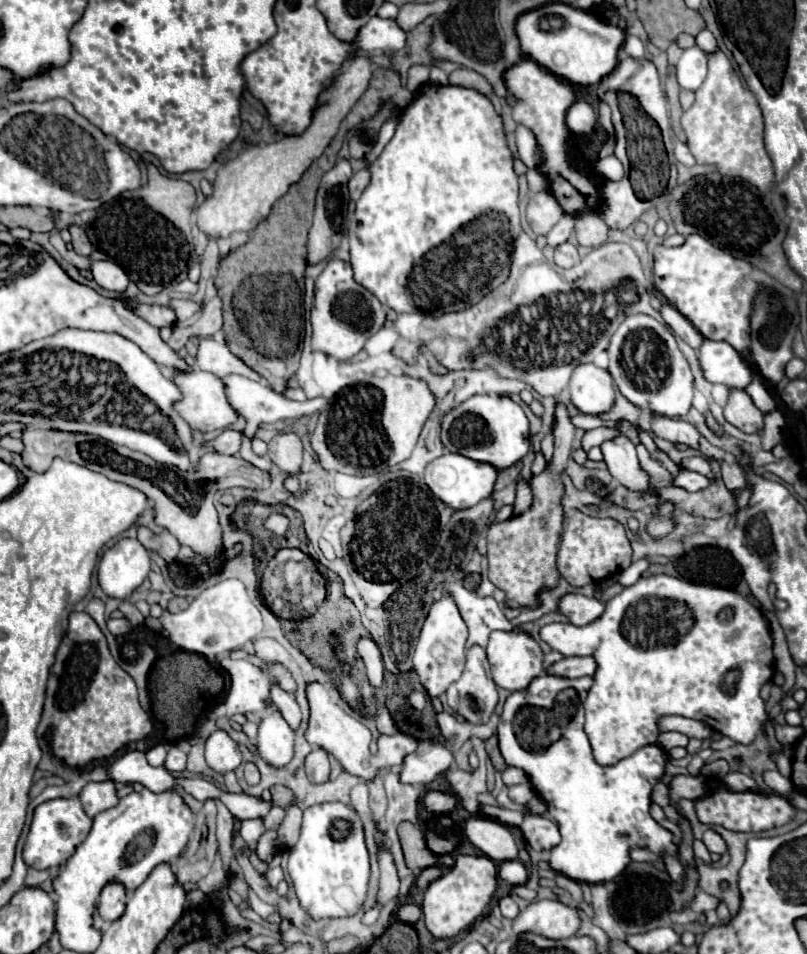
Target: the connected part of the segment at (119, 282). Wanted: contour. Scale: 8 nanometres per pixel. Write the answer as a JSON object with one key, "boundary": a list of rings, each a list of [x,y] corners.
{"boundary":[[[99,260],[99,262],[91,262],[91,272],[95,282],[111,292],[119,292],[123,294],[127,290],[129,278],[125,276],[125,272],[121,272],[121,268],[109,260]]]}

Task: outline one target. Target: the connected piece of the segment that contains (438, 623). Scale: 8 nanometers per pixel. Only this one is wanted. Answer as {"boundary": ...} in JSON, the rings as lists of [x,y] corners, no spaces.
{"boundary":[[[443,596],[441,600],[433,602],[413,652],[413,670],[419,674],[419,680],[431,698],[441,696],[453,680],[461,678],[467,652],[465,642],[467,642],[467,626],[453,600],[449,596]]]}

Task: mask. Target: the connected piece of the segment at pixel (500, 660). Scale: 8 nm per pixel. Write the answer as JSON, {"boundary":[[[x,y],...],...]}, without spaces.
{"boundary":[[[493,632],[489,636],[487,644],[487,658],[491,664],[491,674],[497,686],[515,692],[515,690],[525,690],[533,678],[537,678],[543,672],[543,652],[539,644],[523,634],[523,632]]]}

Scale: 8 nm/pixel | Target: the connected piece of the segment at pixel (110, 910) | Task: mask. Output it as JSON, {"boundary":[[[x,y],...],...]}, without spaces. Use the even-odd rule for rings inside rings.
{"boundary":[[[107,884],[99,896],[99,914],[103,916],[103,920],[117,920],[123,916],[125,912],[125,904],[127,904],[127,892],[125,888],[121,888],[119,884]]]}

